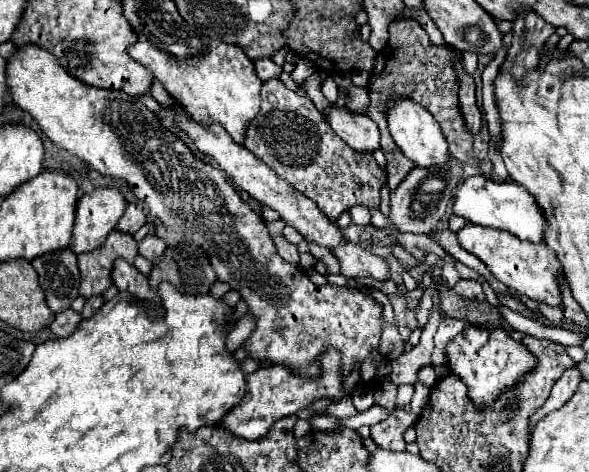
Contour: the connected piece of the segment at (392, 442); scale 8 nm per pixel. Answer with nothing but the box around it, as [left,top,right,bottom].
[372,408,416,450]

